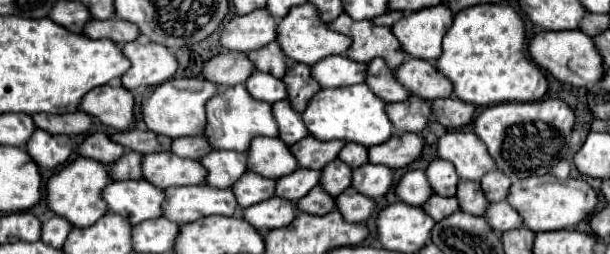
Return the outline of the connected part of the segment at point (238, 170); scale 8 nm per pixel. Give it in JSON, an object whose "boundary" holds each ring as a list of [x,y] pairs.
{"boundary":[[[217,150],[211,154],[205,154],[201,160],[203,168],[207,170],[205,182],[215,188],[229,188],[239,180],[241,174],[247,172],[247,158],[245,152],[227,152],[227,150]]]}

